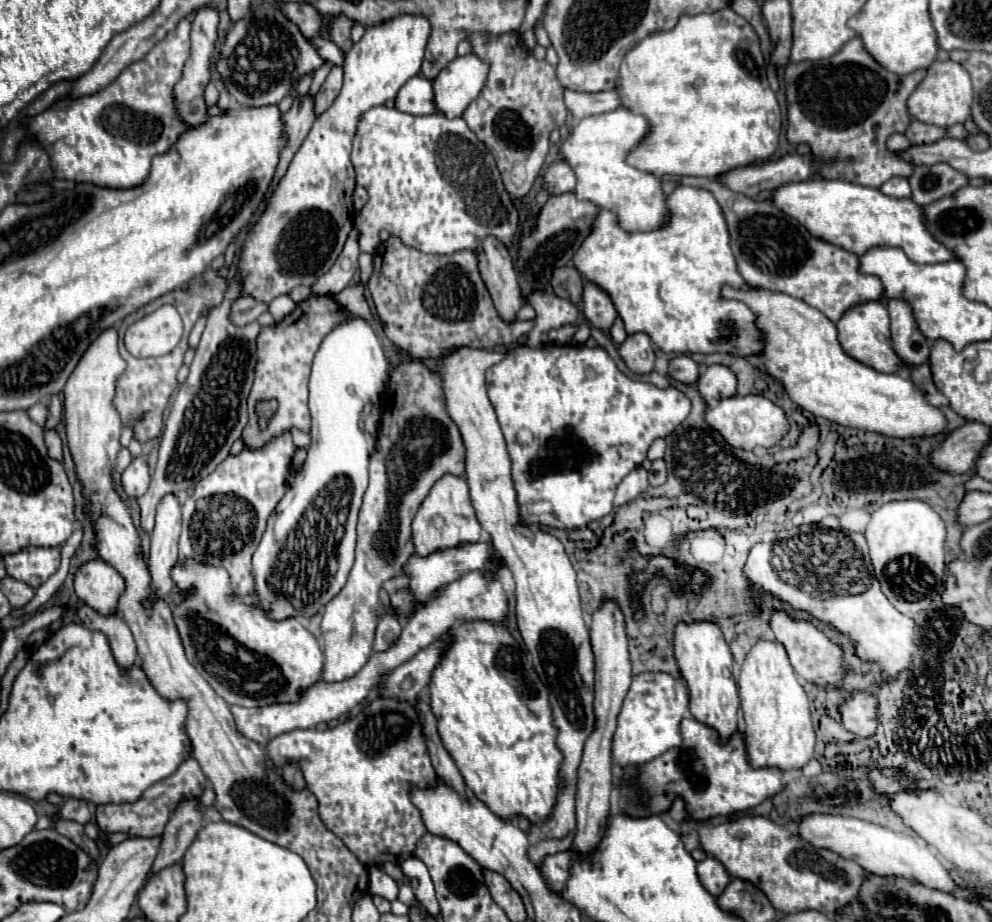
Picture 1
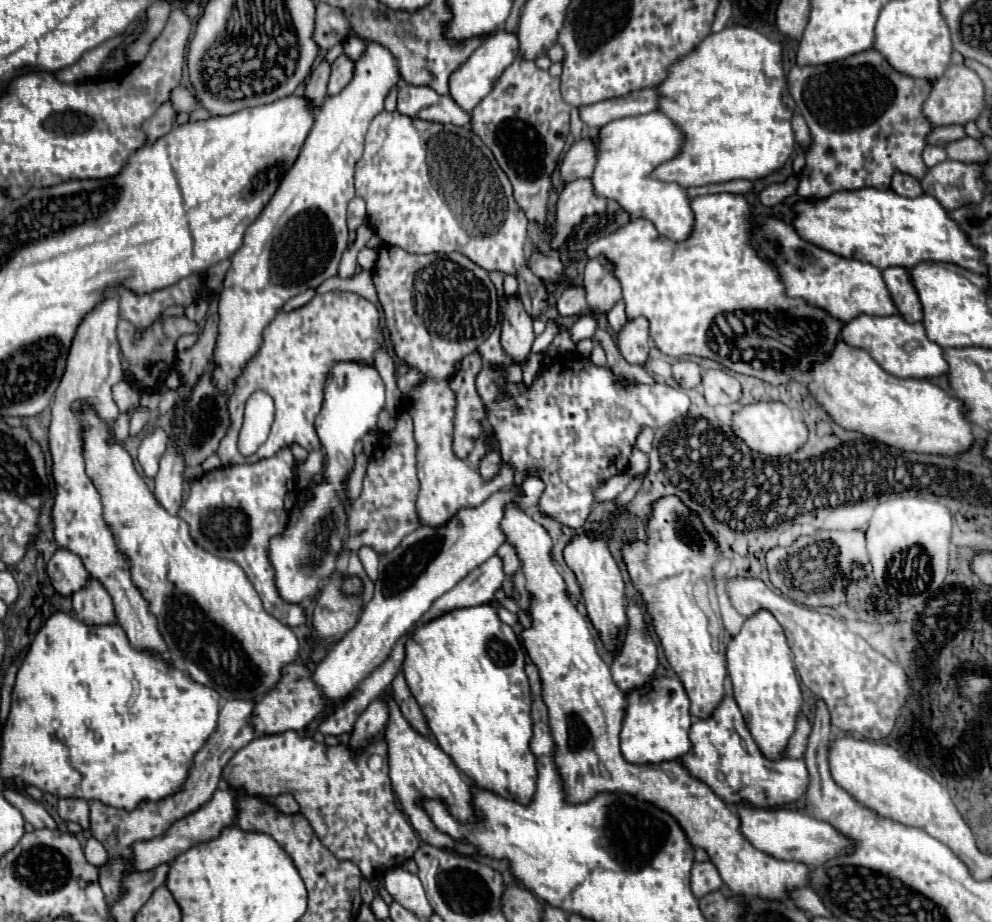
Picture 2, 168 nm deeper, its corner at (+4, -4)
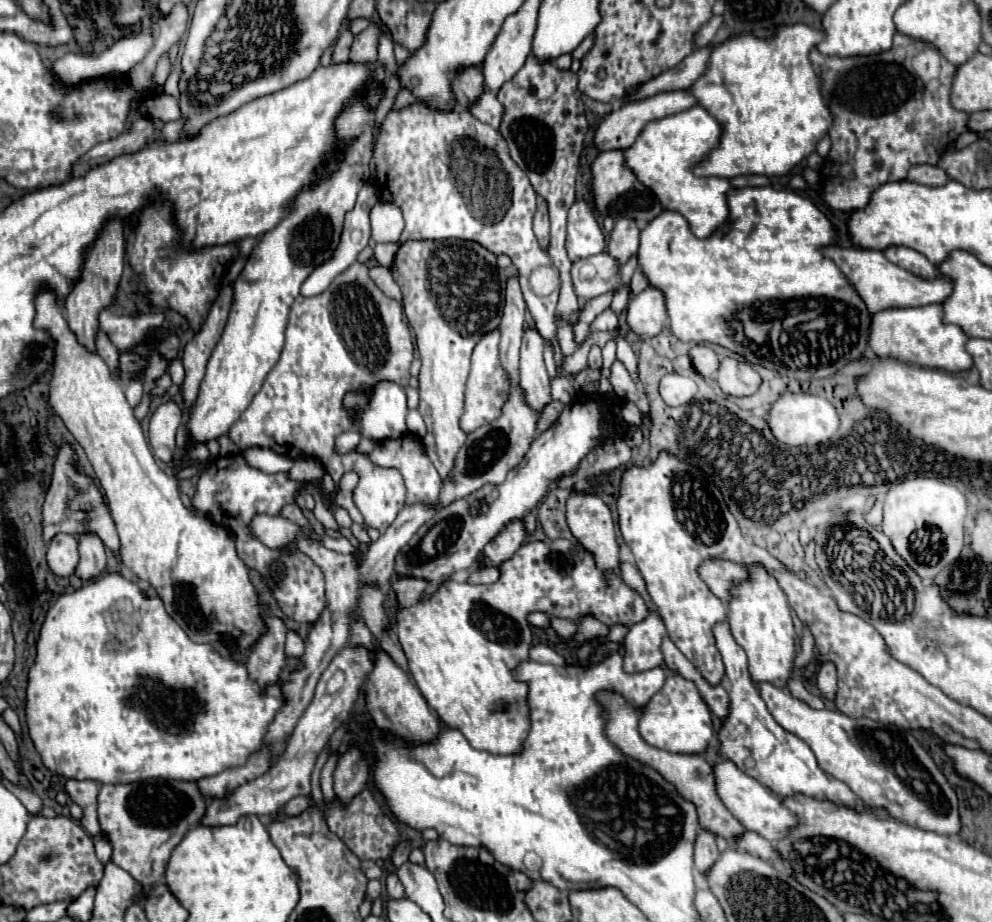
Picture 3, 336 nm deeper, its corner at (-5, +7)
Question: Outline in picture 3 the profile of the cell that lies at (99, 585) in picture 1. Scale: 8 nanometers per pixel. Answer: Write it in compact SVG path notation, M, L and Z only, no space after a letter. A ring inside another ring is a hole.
M66 533L54 535L52 541L50 541L50 545L48 545L46 561L48 561L48 567L50 567L56 575L60 575L60 577L70 577L70 575L74 573L76 561L78 561L74 535L66 535Z

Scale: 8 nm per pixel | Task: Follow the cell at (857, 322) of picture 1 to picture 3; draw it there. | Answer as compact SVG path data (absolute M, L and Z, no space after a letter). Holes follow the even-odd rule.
M940 303L908 309L886 309L872 315L872 331L868 347L882 359L892 357L910 365L942 369L948 373L968 371L972 367L972 357L966 351L966 341L970 337L958 325L944 323L944 311Z

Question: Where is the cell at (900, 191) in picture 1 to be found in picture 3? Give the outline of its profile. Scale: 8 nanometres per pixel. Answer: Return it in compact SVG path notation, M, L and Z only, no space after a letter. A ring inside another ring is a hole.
M916 165L910 169L908 173L908 181L920 183L920 185L928 185L928 187L938 187L938 185L946 185L950 181L950 177L946 175L944 169L940 167L932 167L932 165Z

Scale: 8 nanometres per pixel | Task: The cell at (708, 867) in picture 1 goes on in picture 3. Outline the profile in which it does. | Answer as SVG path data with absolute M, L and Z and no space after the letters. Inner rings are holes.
M702 829L696 835L696 845L694 845L694 865L698 873L706 873L712 867L712 861L718 857L718 847L716 847L716 835Z

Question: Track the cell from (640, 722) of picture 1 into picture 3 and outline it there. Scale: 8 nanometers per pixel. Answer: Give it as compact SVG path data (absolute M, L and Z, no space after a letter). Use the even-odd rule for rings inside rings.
M670 675L666 679L660 693L646 705L638 727L644 741L668 753L704 753L714 737L712 715L706 701L694 683L680 675Z

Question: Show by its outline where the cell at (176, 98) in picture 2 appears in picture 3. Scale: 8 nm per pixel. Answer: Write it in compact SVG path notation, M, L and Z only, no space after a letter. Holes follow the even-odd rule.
M172 71L172 73L168 75L166 83L162 85L162 91L164 91L166 95L172 95L172 97L178 97L178 95L180 95L180 91L178 91L178 77L180 77L178 71Z

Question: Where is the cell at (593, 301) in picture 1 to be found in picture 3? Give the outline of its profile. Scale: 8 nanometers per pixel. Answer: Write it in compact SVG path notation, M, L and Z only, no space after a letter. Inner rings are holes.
M620 217L614 225L614 231L610 233L608 253L612 253L612 257L616 257L620 265L624 265L638 251L638 245L640 245L640 229L636 227L636 221Z

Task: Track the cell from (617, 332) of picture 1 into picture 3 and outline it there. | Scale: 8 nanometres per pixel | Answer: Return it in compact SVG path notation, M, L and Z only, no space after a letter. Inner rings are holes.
M640 267L634 271L634 277L632 277L632 281L630 281L630 287L632 287L632 297L648 287L648 277L642 273Z

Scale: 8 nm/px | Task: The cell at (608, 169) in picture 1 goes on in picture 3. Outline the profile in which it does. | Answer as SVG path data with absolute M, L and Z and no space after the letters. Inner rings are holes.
M696 105L696 109L688 109L688 113L676 113L676 117L646 125L644 133L640 133L640 141L628 149L628 165L636 169L636 177L660 197L660 203L668 211L682 213L690 223L692 233L700 239L710 237L724 225L728 219L726 195L734 189L728 179L694 175L694 167L720 145L720 137L720 121L716 121L704 107Z

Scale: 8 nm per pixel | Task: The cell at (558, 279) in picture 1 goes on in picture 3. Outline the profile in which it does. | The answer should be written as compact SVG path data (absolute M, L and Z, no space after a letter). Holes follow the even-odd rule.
M538 199L538 209L534 215L534 233L538 237L538 243L542 249L548 247L550 239L550 217L548 217L548 203L544 199Z

